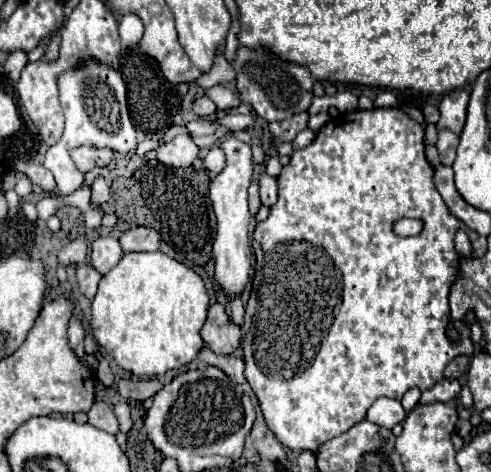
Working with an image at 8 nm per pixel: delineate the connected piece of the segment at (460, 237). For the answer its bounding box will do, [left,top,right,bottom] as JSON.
[455,230,471,254]

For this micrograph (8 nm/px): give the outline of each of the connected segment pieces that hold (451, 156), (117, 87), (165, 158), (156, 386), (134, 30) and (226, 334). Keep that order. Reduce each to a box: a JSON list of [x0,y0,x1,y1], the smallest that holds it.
[[437,128,459,166],[45,60,137,196],[155,134,199,168],[117,378,161,402],[119,14,143,48],[201,304,241,354]]

